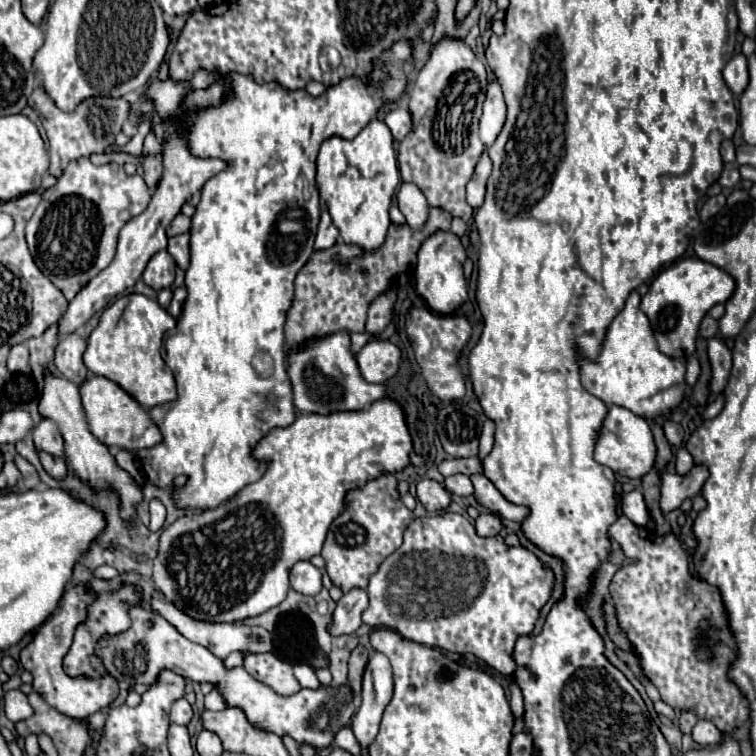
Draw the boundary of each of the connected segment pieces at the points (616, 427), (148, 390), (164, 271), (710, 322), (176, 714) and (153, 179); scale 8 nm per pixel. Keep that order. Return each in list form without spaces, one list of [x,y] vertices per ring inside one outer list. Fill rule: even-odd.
[[[611,405],[603,419],[597,441],[595,441],[593,459],[613,471],[615,471],[615,467],[619,467],[619,473],[627,475],[631,479],[643,477],[645,473],[649,473],[649,469],[655,463],[655,445],[653,445],[653,435],[651,435],[649,423],[625,407]]]
[[[127,295],[115,299],[99,317],[99,325],[89,335],[87,349],[83,353],[85,367],[91,375],[107,377],[127,391],[139,405],[155,407],[177,397],[171,369],[161,357],[161,343],[165,331],[173,329],[175,319],[157,303],[145,295]]]
[[[159,251],[159,253],[155,253],[155,255],[151,257],[149,265],[145,267],[145,271],[143,271],[143,281],[145,281],[151,289],[155,289],[155,291],[167,289],[167,287],[173,285],[175,269],[177,269],[177,265],[175,265],[173,257],[171,257],[167,251]]]
[[[705,315],[703,321],[701,321],[701,327],[699,327],[699,335],[705,337],[705,339],[711,339],[711,337],[717,335],[717,331],[719,331],[717,321],[711,315]]]
[[[181,697],[181,699],[177,699],[177,701],[173,703],[169,715],[171,715],[171,721],[173,721],[173,723],[177,723],[177,725],[189,725],[189,723],[191,723],[191,717],[193,717],[193,709],[191,709],[191,705]]]
[[[153,155],[147,157],[145,163],[143,163],[143,179],[145,179],[145,183],[147,183],[149,189],[157,187],[159,179],[161,179],[161,173],[163,173],[161,161],[157,157],[153,157]]]

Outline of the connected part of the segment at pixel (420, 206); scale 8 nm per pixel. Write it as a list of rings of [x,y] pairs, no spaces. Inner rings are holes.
[[[402,182],[396,197],[399,199],[401,213],[407,217],[409,227],[415,231],[423,229],[423,225],[427,223],[427,217],[429,217],[429,203],[427,203],[425,195],[417,189],[417,185]]]

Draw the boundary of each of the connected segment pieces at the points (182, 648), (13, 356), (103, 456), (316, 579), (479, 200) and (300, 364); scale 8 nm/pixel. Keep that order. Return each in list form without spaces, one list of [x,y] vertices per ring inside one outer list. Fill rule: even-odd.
[[[133,607],[129,613],[133,625],[125,633],[121,633],[121,637],[113,637],[109,645],[101,645],[101,657],[105,657],[105,667],[121,683],[149,687],[157,681],[163,669],[169,669],[187,681],[211,683],[223,695],[227,707],[241,709],[255,729],[269,731],[279,737],[289,735],[299,745],[305,743],[317,751],[327,749],[333,743],[337,731],[343,729],[355,713],[355,695],[349,685],[299,689],[297,693],[285,697],[275,693],[269,685],[253,679],[243,667],[227,669],[223,659],[215,657],[207,647],[185,639],[159,613],[147,611],[143,607]]]
[[[13,345],[7,359],[9,373],[27,373],[29,371],[29,351],[25,345]]]
[[[47,377],[45,391],[43,391],[43,397],[39,401],[39,413],[47,419],[53,419],[59,425],[61,435],[65,439],[67,465],[77,473],[77,477],[87,481],[91,487],[97,487],[97,489],[115,487],[121,495],[121,505],[125,505],[125,517],[133,517],[133,513],[141,501],[141,487],[133,481],[133,477],[127,471],[117,467],[109,449],[97,437],[93,437],[93,433],[89,431],[77,385],[73,385],[71,381],[65,381],[63,377]]]
[[[299,561],[291,567],[289,583],[297,593],[315,595],[321,591],[321,571],[309,561]]]
[[[487,151],[483,153],[469,185],[467,185],[467,203],[473,207],[473,209],[479,209],[483,205],[483,199],[485,199],[485,183],[489,179],[489,173],[491,173],[491,161],[487,157]]]
[[[333,333],[325,339],[309,341],[303,349],[295,349],[287,357],[287,373],[293,383],[295,407],[303,413],[339,413],[361,411],[385,395],[385,385],[369,385],[357,373],[355,355],[349,351],[349,333]]]

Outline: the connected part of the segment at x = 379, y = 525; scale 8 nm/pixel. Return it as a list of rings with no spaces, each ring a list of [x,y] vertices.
[[[381,473],[379,477],[367,481],[363,487],[351,489],[345,495],[343,513],[331,523],[321,557],[327,563],[327,573],[335,587],[347,593],[353,587],[365,587],[369,577],[379,569],[379,565],[403,543],[403,533],[415,519],[401,503],[397,489],[397,477],[391,473]]]

